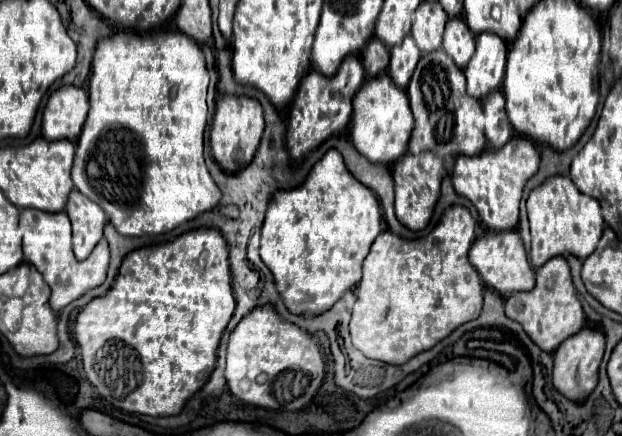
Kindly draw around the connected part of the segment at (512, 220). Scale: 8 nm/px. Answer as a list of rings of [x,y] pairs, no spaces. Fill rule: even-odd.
[[[512,136],[504,148],[484,150],[478,156],[458,154],[452,166],[452,184],[458,194],[466,196],[478,210],[482,222],[492,230],[512,230],[518,226],[520,200],[524,184],[538,172],[540,154],[536,144],[526,136]]]

